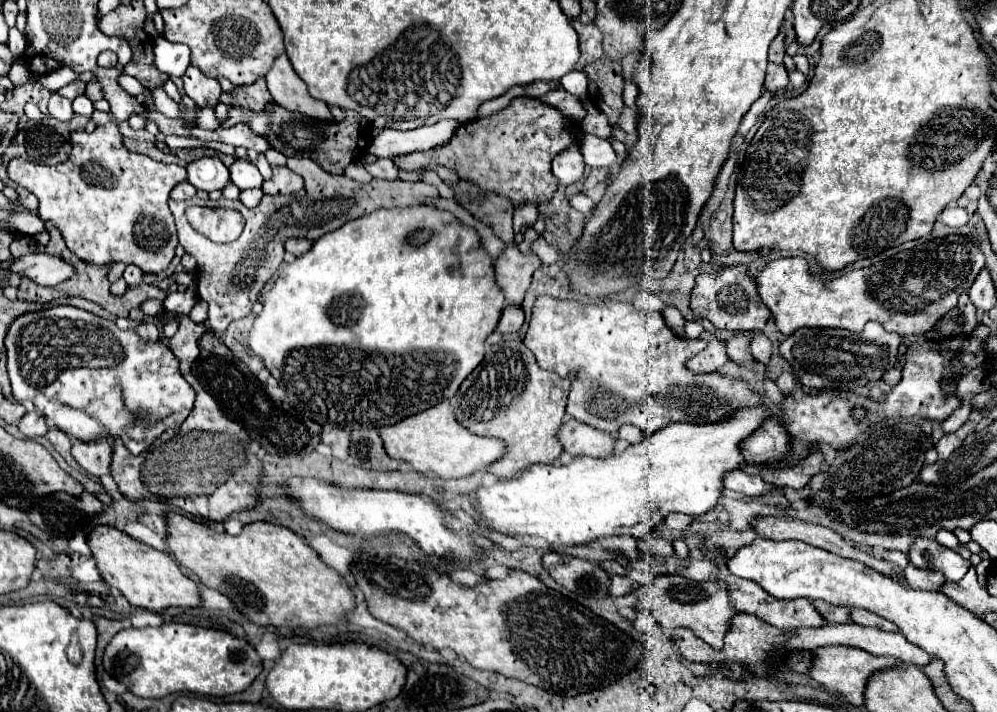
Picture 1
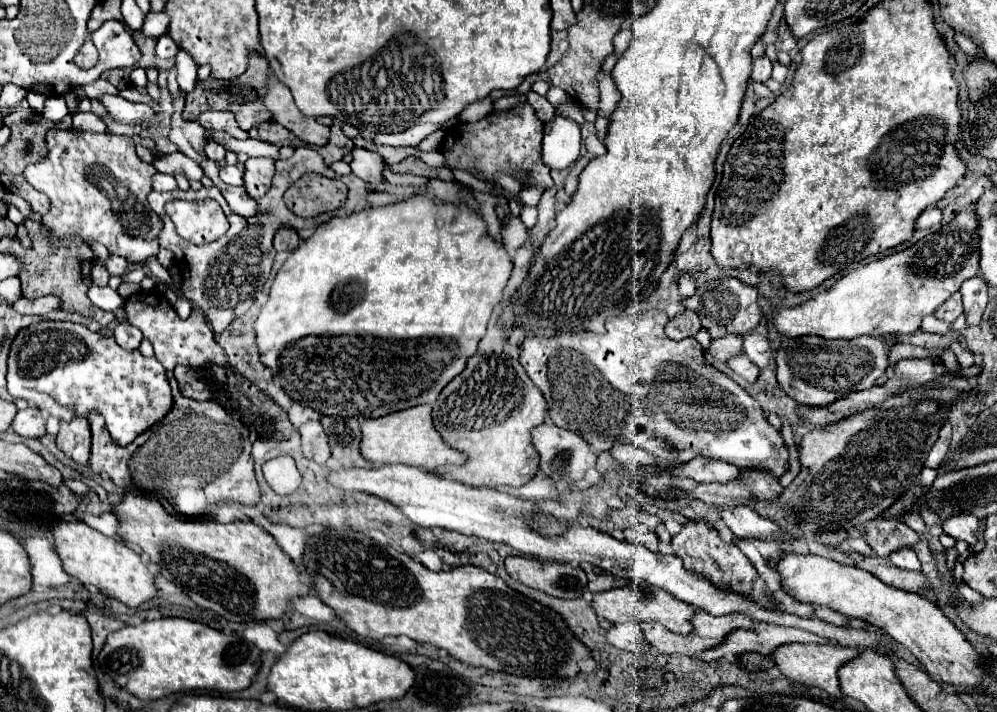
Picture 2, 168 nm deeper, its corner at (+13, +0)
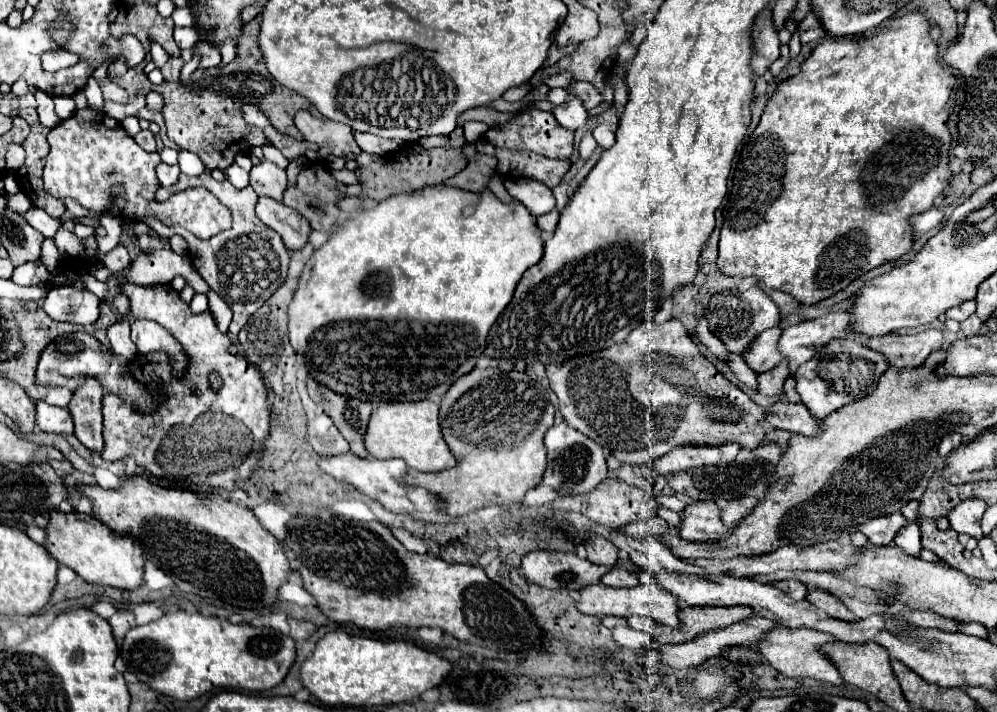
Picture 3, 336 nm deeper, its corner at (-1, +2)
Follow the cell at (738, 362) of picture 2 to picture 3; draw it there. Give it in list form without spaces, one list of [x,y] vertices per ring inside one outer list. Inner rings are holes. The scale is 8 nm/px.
[[[778,364],[776,368],[758,374],[758,376],[756,376],[756,380],[758,380],[758,392],[764,394],[764,396],[780,394],[780,392],[782,392],[782,386],[784,386],[784,380],[786,380],[788,376],[790,376],[788,364]]]

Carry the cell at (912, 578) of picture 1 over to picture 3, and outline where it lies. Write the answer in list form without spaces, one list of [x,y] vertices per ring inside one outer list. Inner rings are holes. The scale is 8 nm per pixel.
[[[912,522],[912,524],[908,524],[902,532],[898,532],[894,544],[896,544],[898,548],[902,548],[906,554],[918,556],[920,550],[922,550],[922,546],[920,546],[920,528],[918,528],[918,524]]]

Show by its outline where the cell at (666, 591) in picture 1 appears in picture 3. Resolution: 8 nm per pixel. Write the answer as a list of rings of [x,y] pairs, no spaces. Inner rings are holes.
[[[594,584],[590,588],[580,590],[580,598],[578,598],[578,610],[582,610],[584,614],[592,614],[592,616],[622,616],[622,618],[630,618],[630,616],[650,616],[660,624],[666,624],[670,628],[680,628],[680,618],[678,612],[682,610],[678,606],[678,600],[674,596],[670,596],[670,592],[666,592],[664,588],[658,588],[658,584],[638,584],[634,588],[610,588],[604,584]]]

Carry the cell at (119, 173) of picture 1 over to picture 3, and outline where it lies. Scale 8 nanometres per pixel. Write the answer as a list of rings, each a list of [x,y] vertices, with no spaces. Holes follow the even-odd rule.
[[[92,108],[76,110],[72,118],[60,122],[56,128],[48,134],[50,154],[46,158],[44,166],[44,188],[48,194],[52,194],[58,200],[74,198],[78,204],[82,204],[86,210],[92,212],[114,212],[116,216],[124,218],[126,222],[142,222],[144,218],[158,218],[162,222],[164,216],[158,216],[158,202],[154,200],[156,190],[160,188],[156,178],[156,166],[162,162],[158,152],[146,152],[136,144],[132,136],[126,134],[120,122],[110,118],[104,112],[96,112]]]

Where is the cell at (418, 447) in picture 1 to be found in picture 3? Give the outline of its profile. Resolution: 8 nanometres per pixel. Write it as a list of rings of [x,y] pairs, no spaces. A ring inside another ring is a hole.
[[[380,404],[368,424],[366,450],[374,458],[402,458],[406,464],[418,472],[438,472],[456,466],[456,458],[444,444],[440,432],[438,404]]]

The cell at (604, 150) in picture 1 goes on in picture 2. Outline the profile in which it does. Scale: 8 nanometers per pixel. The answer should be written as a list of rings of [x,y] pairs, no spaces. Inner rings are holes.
[[[590,134],[590,136],[584,140],[584,144],[586,144],[588,152],[592,152],[594,156],[600,156],[600,154],[604,154],[604,152],[606,152],[604,144],[602,144],[602,142],[596,138],[596,134]]]

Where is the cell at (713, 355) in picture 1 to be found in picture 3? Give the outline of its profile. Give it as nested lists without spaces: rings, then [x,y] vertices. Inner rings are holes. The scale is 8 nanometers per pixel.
[[[778,326],[762,332],[750,344],[750,348],[744,350],[742,358],[756,374],[766,372],[766,370],[770,370],[782,362],[782,356],[778,356],[778,350],[774,348],[774,340],[778,340],[778,332],[782,332]]]

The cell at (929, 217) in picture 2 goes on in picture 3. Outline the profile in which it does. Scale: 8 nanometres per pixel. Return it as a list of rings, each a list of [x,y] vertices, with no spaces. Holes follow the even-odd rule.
[[[930,208],[930,210],[914,216],[912,218],[912,226],[914,226],[916,232],[928,232],[928,230],[940,226],[942,220],[944,220],[944,214],[938,208]]]

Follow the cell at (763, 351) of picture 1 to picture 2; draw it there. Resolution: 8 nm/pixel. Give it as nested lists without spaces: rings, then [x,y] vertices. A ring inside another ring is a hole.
[[[750,332],[744,336],[744,352],[758,368],[766,368],[770,362],[770,356],[772,356],[770,340],[762,334]]]

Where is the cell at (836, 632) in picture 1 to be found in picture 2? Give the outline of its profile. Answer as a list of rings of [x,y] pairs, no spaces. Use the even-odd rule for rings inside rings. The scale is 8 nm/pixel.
[[[756,622],[753,629],[738,628],[738,630],[730,632],[722,644],[718,644],[716,648],[700,652],[698,658],[704,660],[704,662],[712,662],[712,660],[722,658],[724,654],[746,654],[746,652],[770,654],[774,648],[788,644],[788,642],[822,644],[822,642],[828,642],[828,640],[820,638],[812,632],[806,632],[806,630]],[[784,638],[786,638],[786,642],[784,642]]]

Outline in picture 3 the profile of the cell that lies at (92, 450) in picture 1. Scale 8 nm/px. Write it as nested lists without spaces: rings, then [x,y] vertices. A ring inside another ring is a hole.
[[[84,380],[82,386],[74,392],[70,404],[68,404],[68,410],[72,414],[72,420],[74,420],[74,434],[76,438],[92,452],[98,452],[102,454],[104,450],[104,440],[102,440],[102,386],[96,384],[98,380]]]

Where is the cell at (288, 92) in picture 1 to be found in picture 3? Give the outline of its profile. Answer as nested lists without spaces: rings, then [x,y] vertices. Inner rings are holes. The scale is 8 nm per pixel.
[[[300,110],[294,118],[294,124],[308,142],[316,142],[320,150],[330,148],[330,152],[322,152],[322,156],[334,154],[344,160],[354,160],[362,154],[362,150],[354,142],[350,126],[318,120],[308,110]]]

